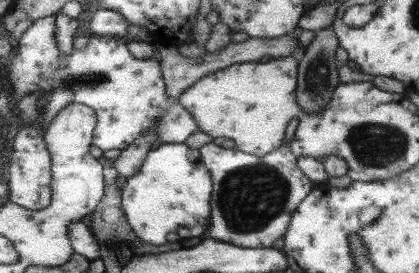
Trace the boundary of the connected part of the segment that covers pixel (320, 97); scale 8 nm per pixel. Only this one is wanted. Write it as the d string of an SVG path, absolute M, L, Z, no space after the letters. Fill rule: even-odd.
M323 27L323 30L319 29L314 33L315 37L306 45L303 53L298 56L296 99L299 101L299 107L308 114L320 112L340 82L337 78L339 67L335 64L338 41L334 38L332 28Z

